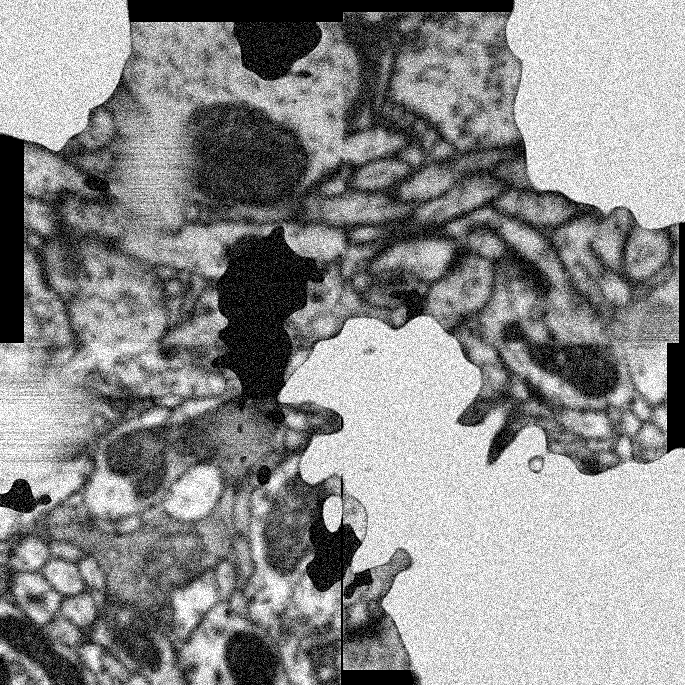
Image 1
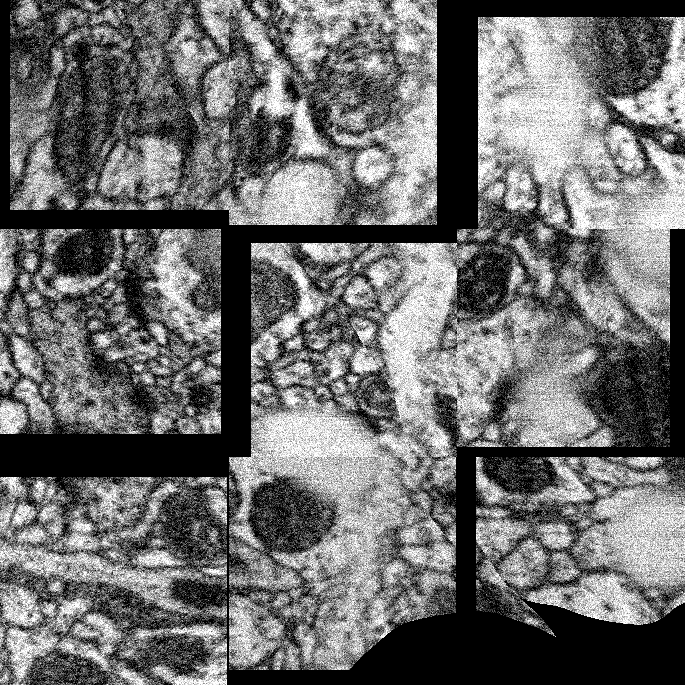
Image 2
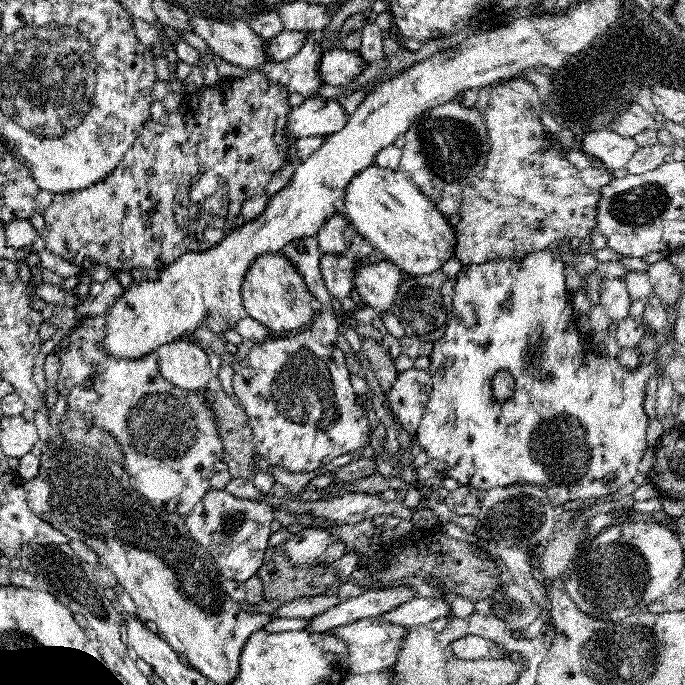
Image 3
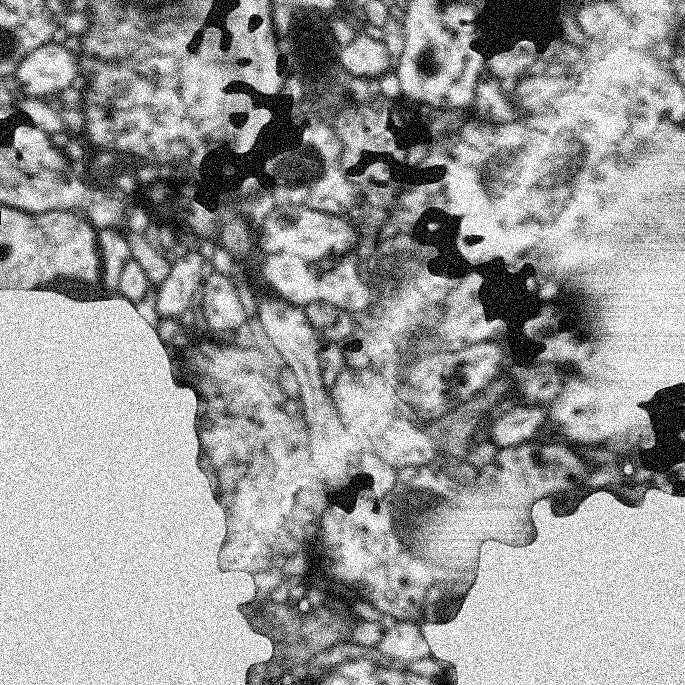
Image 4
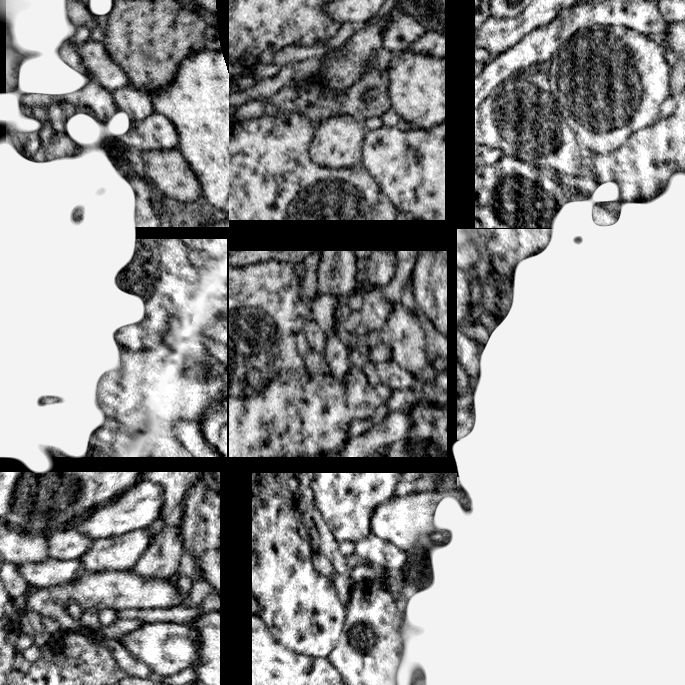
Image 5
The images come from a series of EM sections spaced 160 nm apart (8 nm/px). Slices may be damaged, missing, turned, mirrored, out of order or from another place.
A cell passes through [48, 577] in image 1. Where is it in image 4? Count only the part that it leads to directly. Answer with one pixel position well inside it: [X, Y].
[408, 641]

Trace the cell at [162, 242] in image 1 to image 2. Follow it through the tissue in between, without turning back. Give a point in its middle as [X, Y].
[531, 37]

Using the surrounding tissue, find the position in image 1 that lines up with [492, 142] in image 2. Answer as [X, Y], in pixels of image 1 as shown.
[332, 290]

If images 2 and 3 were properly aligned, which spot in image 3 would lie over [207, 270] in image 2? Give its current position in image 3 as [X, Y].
[309, 415]

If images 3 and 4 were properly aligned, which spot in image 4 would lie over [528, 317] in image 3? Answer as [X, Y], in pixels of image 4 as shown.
[497, 179]

